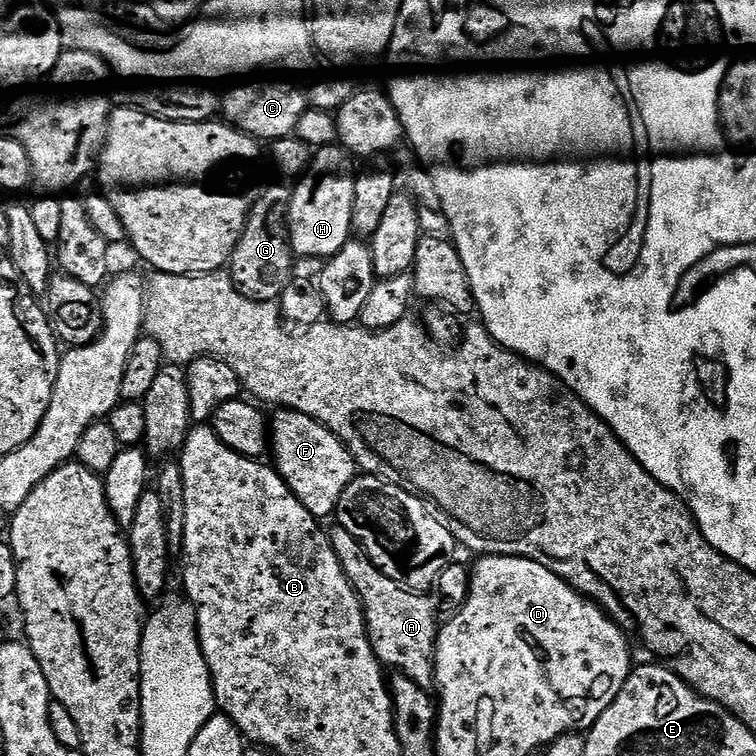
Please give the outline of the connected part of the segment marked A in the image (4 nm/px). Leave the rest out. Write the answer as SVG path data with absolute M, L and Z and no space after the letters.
M336 526L330 532L334 554L342 562L346 578L360 596L360 605L364 607L364 623L368 626L368 641L374 654L385 669L406 674L418 686L431 689L436 683L436 634L438 623L438 604L431 595L413 592L403 588L394 578L386 578L378 566L366 554L366 550L350 534L350 530Z

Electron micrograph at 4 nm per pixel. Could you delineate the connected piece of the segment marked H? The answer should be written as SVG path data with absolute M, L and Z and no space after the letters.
M317 148L313 151L310 166L292 188L292 201L288 203L288 233L292 250L300 258L327 258L338 254L346 246L352 231L354 210L353 157L343 148Z

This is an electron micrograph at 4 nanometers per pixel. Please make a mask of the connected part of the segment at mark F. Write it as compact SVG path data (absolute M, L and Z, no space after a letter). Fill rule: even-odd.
M287 410L277 411L276 421L273 419L270 424L270 456L274 461L274 467L280 473L293 494L314 514L317 518L331 517L336 511L338 502L342 498L342 490L350 486L350 482L358 475L356 461L353 460L348 447L337 438L326 426L319 424L313 416L307 416L301 412L290 412Z

